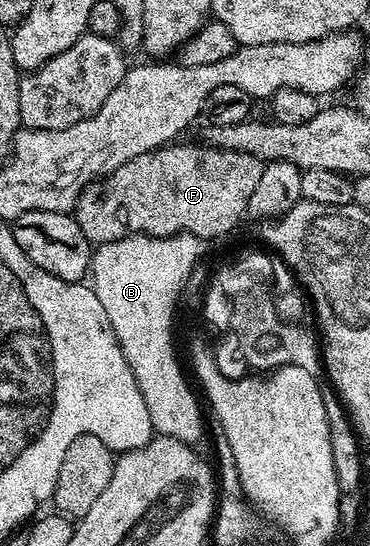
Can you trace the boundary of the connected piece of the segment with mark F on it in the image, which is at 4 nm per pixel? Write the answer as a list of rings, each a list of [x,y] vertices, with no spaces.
[[[171,143],[162,149],[154,149],[148,153],[137,155],[117,171],[113,171],[108,177],[102,178],[101,183],[92,183],[83,190],[79,200],[75,202],[73,216],[75,222],[81,227],[81,232],[85,234],[85,239],[89,239],[92,246],[98,247],[105,243],[113,243],[117,239],[130,237],[132,233],[144,233],[146,237],[172,237],[175,233],[191,233],[194,237],[210,239],[210,237],[223,237],[226,233],[231,233],[239,225],[239,220],[247,217],[247,208],[249,207],[249,198],[253,196],[253,191],[257,187],[257,182],[261,179],[261,171],[264,162],[258,161],[253,155],[247,155],[245,151],[233,151],[232,149],[219,149],[216,145],[200,143],[200,145],[179,145],[180,143]]]

